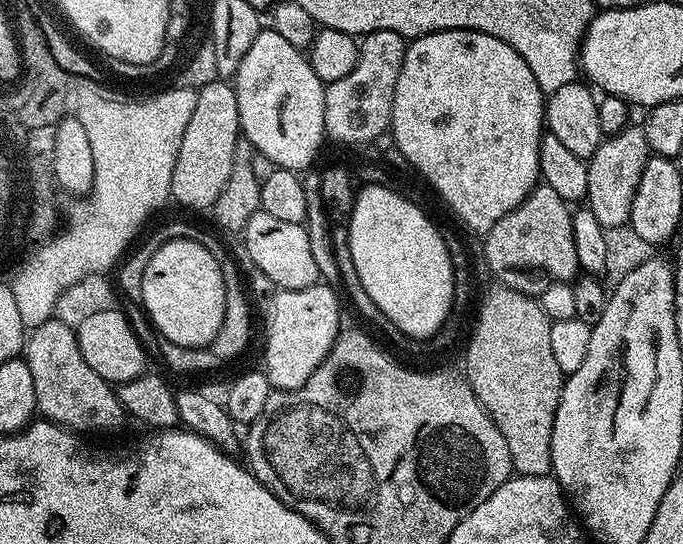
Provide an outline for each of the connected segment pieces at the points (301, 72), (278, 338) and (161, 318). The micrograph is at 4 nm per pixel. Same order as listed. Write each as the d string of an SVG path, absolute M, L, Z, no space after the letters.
M262 30L254 38L242 66L238 66L234 77L234 87L238 98L238 118L243 139L252 143L259 155L270 158L278 168L285 168L300 174L311 169L320 152L320 143L325 143L324 130L324 89L326 87L314 74L312 64L301 49L286 42L286 38L273 30Z
M317 282L302 290L289 288L277 291L272 300L272 321L268 324L268 341L264 344L262 371L276 390L301 388L314 370L328 356L342 331L341 297L330 286Z
M174 239L159 245L142 279L139 303L148 311L159 335L180 346L207 348L224 317L222 270L199 239Z

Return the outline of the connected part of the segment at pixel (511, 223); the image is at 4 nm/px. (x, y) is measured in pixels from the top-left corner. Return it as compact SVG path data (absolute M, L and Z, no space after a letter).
M537 183L532 193L510 214L486 233L484 260L499 283L519 292L539 294L549 282L572 282L581 271L578 254L574 254L573 209L549 184Z

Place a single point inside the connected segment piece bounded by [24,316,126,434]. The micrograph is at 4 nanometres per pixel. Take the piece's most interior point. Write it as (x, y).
(67, 392)

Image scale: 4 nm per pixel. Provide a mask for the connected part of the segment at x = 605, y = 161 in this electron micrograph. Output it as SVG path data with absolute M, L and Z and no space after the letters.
M627 126L601 140L598 150L588 161L590 186L586 197L586 207L605 226L611 224L628 224L630 206L634 202L634 190L638 190L638 178L649 158L648 143L644 137L643 127Z

